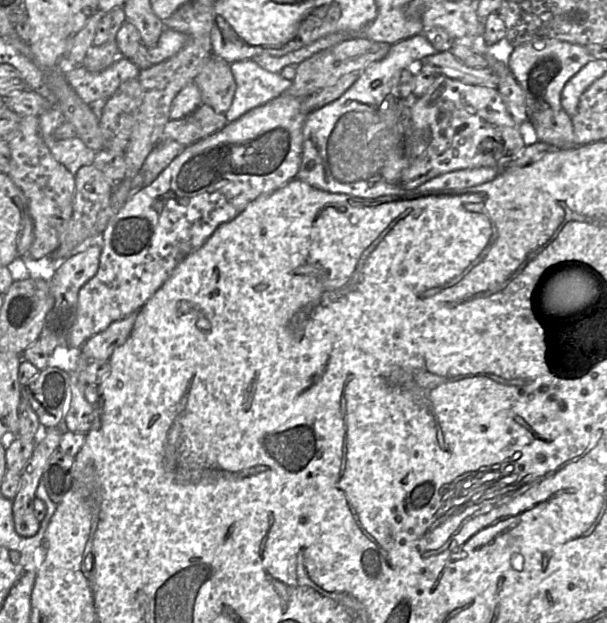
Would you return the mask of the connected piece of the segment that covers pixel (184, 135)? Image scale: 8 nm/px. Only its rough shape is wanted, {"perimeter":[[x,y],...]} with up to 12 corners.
{"perimeter":[[202,103],[170,119],[157,144],[186,147],[218,132],[224,113]]}

